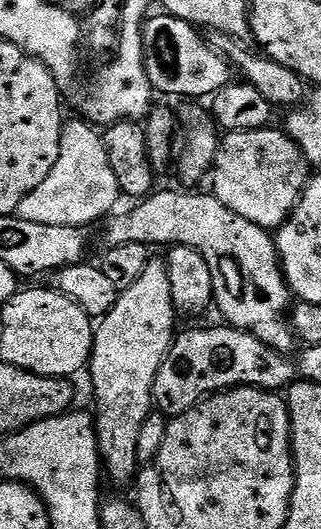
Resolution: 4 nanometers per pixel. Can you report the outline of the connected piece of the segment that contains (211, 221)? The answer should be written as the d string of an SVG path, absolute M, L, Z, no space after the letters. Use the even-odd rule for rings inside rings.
M154 190L152 195L133 205L126 215L114 214L104 224L106 244L118 247L141 243L150 249L157 246L165 249L170 245L195 249L211 269L215 307L221 310L225 318L222 320L228 326L259 337L259 341L271 349L292 352L295 332L287 318L291 292L281 272L274 236L266 228L247 221L247 217L239 217L239 213L227 209L212 193L196 195L193 192L196 190L181 190L185 191Z

